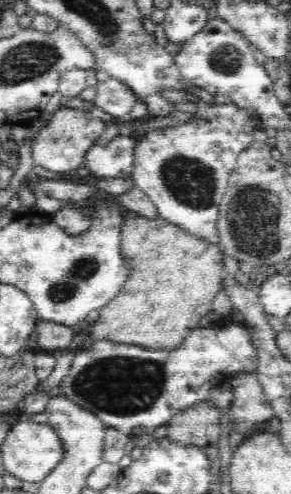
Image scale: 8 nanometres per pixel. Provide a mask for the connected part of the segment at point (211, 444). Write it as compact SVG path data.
M207 400L176 413L166 425L169 442L200 447L210 460L218 461L219 410Z

